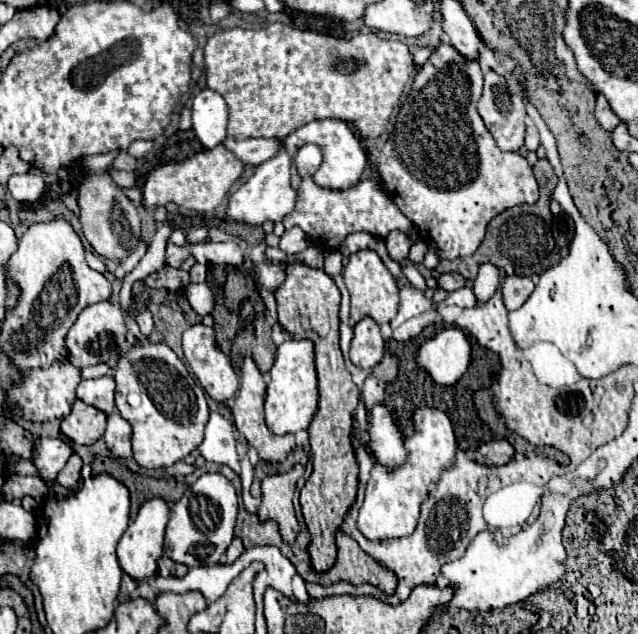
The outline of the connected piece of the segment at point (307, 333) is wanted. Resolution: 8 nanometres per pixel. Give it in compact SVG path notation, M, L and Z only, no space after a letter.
M298 262L290 264L288 276L284 284L274 292L278 302L278 320L282 328L286 328L294 338L308 338L314 342L316 354L316 372L318 372L318 412L308 428L310 446L312 446L312 462L314 472L306 486L300 492L300 506L312 536L308 554L312 560L312 568L316 572L328 572L336 560L336 532L356 500L358 488L358 464L350 446L350 430L352 430L352 414L358 406L360 390L352 380L352 374L344 366L342 350L340 350L340 292L330 276L324 270L314 270L302 266Z

